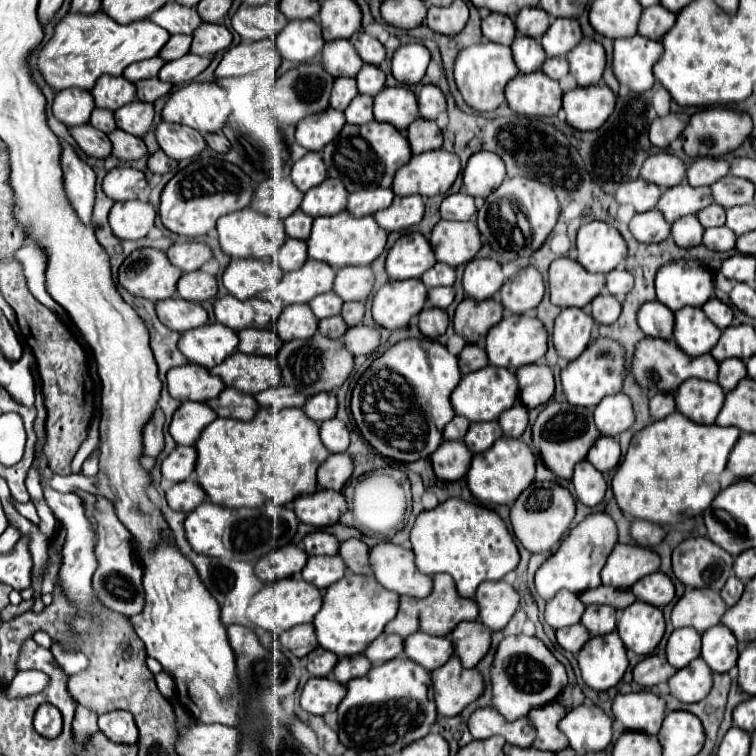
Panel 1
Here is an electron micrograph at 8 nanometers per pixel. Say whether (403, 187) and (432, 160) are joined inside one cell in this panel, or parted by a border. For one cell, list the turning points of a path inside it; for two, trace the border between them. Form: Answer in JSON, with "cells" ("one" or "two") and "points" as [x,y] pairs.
{"cells":"one","points":[[411,182]]}

